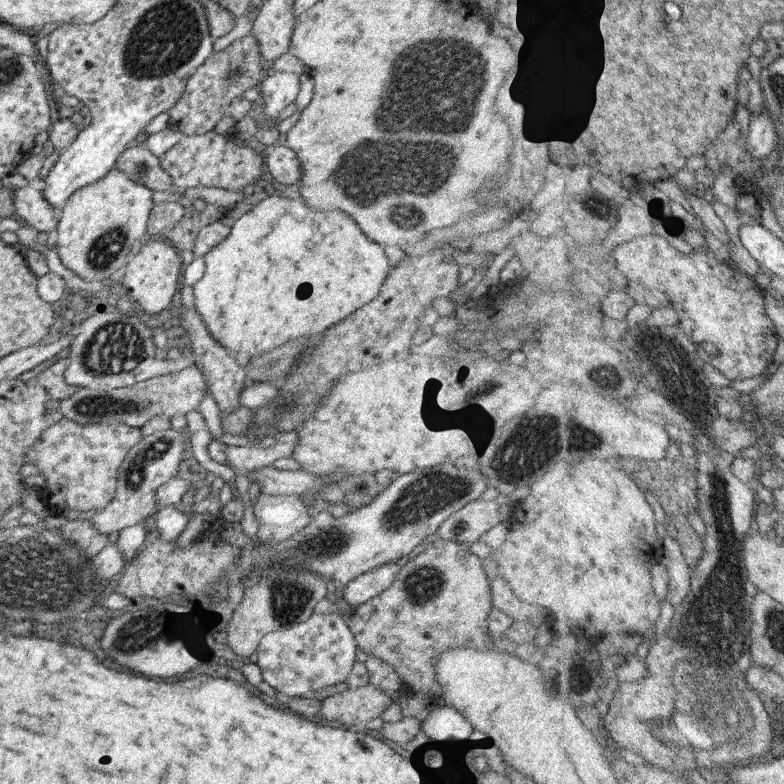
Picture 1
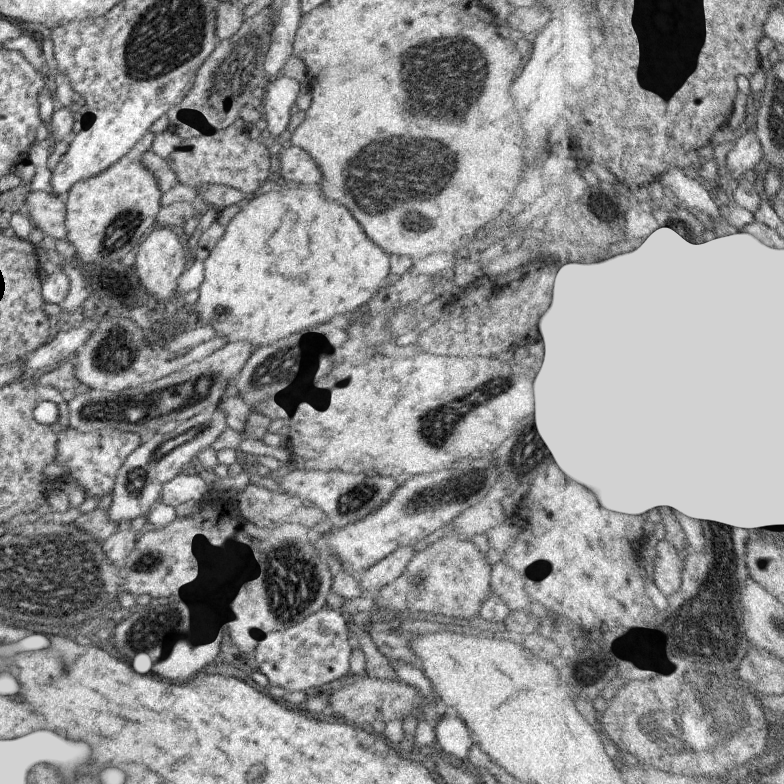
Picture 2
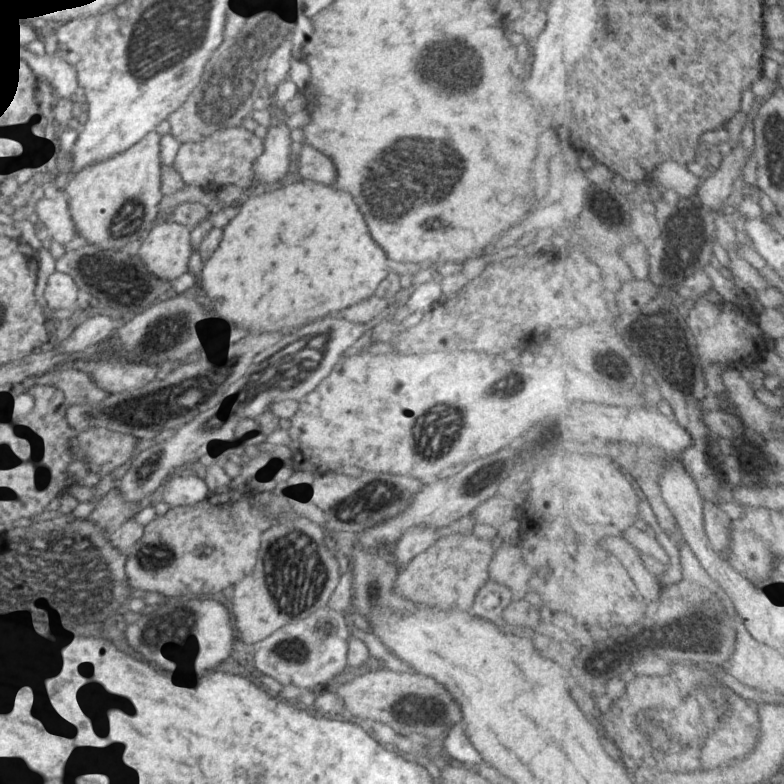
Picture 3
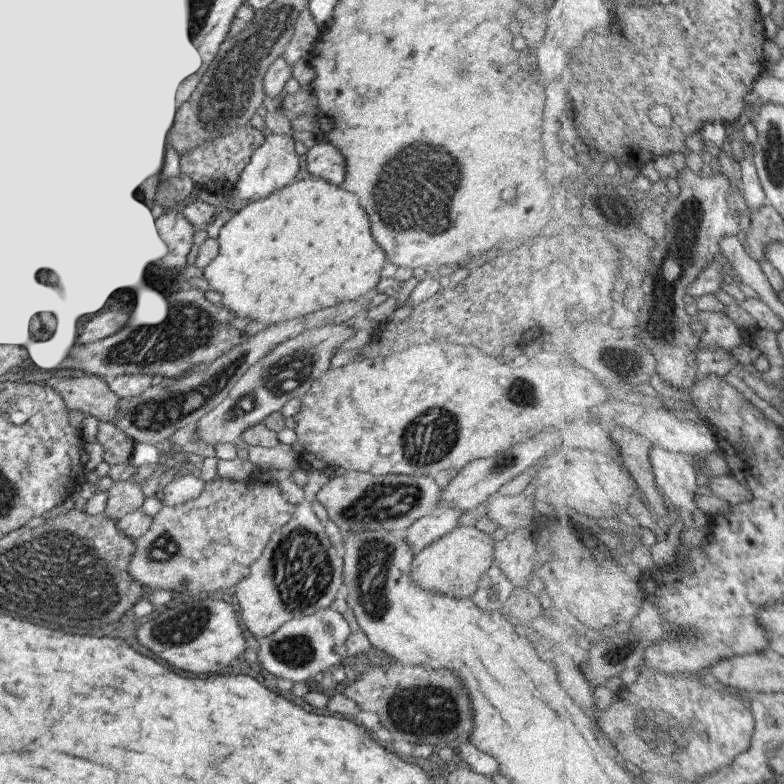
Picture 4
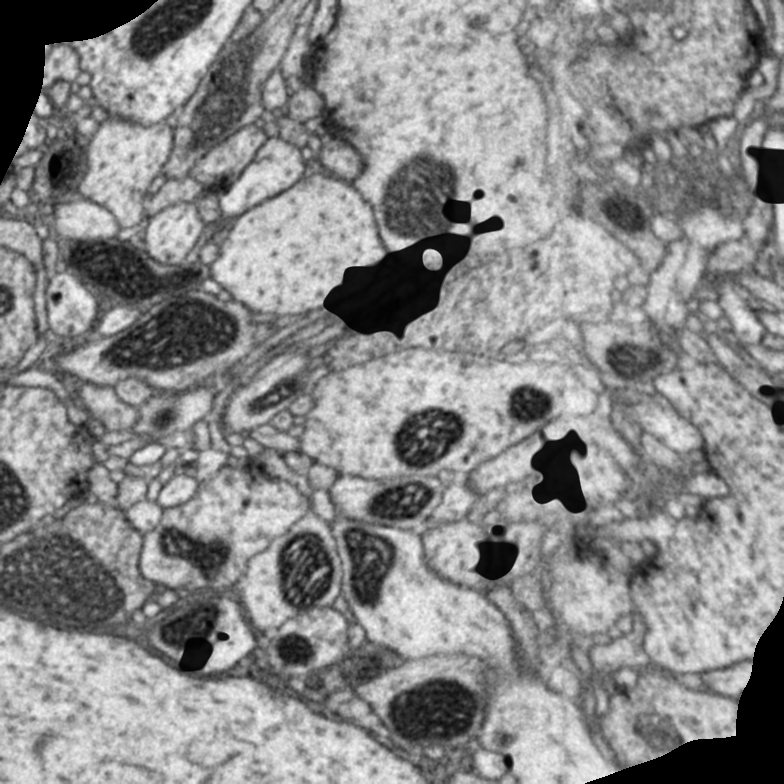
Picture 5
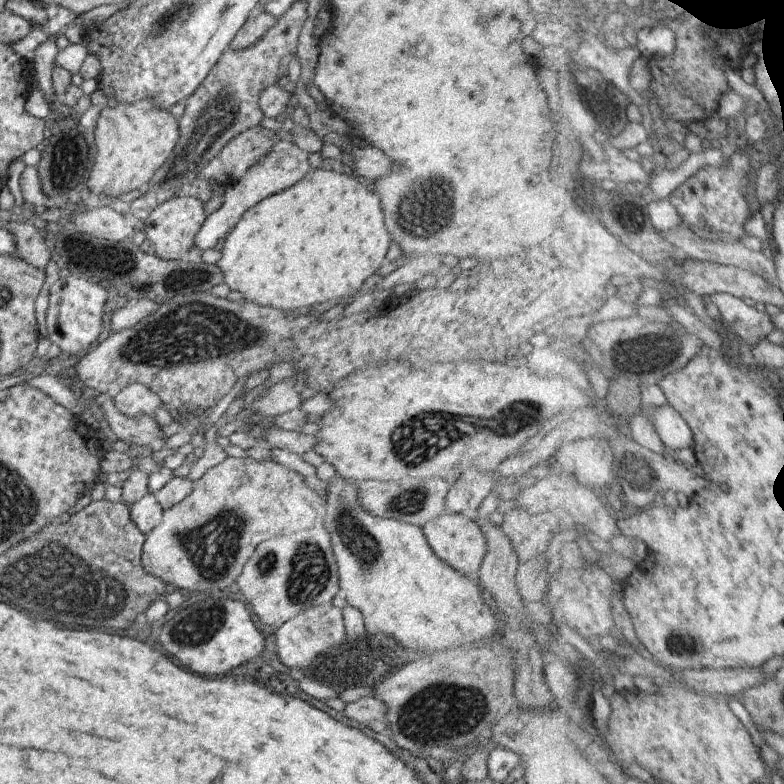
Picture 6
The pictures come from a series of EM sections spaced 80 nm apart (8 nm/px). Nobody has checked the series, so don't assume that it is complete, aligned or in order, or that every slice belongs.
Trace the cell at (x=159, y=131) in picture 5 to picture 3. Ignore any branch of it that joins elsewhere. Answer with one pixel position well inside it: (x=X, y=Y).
(x=112, y=203)

